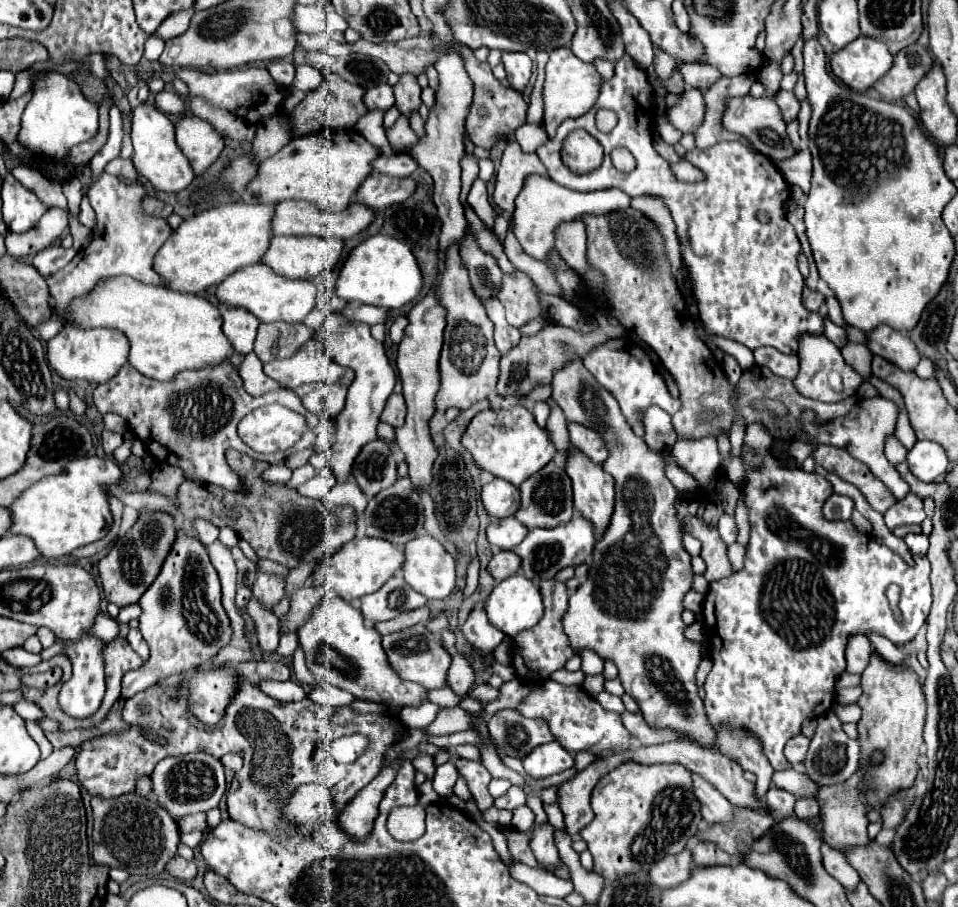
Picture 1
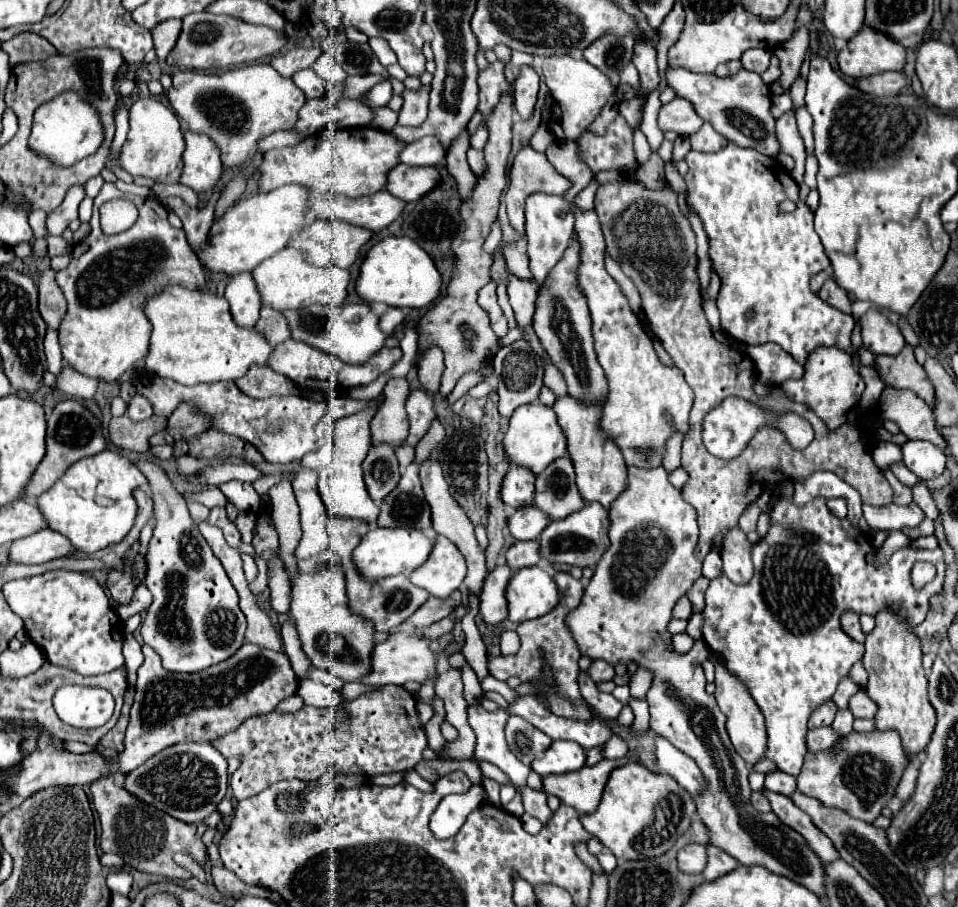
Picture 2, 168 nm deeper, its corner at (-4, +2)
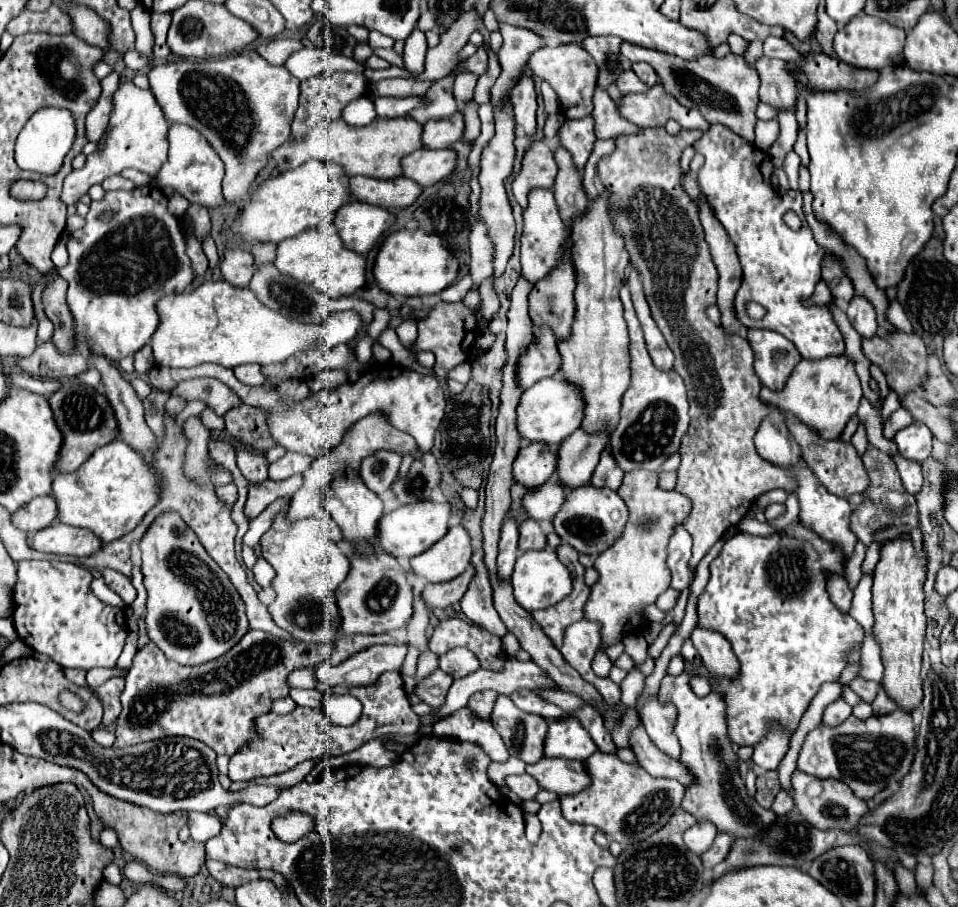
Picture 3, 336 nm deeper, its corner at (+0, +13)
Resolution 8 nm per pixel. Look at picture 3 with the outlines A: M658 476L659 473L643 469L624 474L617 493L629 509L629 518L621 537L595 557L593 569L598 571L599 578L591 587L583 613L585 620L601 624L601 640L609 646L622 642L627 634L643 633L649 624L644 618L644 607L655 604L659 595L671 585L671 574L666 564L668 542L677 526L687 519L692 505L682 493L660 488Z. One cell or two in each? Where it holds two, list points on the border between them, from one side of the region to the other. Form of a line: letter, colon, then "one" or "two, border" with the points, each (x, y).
A: one

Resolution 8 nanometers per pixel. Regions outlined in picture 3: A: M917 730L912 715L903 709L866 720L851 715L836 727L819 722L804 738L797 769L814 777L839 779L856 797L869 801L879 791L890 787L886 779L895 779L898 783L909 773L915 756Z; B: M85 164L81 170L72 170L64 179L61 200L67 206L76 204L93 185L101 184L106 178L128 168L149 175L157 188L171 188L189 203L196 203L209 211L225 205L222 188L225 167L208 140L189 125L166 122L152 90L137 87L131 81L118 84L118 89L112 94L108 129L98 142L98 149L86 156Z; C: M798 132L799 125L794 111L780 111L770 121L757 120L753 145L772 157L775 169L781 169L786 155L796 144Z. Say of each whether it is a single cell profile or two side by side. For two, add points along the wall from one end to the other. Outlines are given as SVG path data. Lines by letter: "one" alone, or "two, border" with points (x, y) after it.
A: one
B: two, border (169, 124), (166, 131), (166, 158), (157, 170), (154, 178)
C: two, border (774, 118), (777, 120), (779, 130), (777, 139), (767, 152)

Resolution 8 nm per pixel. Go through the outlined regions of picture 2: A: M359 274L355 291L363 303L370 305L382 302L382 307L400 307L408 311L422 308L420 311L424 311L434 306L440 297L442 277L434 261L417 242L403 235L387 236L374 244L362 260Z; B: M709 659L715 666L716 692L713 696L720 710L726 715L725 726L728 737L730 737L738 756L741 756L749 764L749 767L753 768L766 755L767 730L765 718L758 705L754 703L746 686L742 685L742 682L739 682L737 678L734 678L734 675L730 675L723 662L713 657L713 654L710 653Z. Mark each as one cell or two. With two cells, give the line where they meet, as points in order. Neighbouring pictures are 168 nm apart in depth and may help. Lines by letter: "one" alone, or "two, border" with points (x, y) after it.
A: one
B: one

